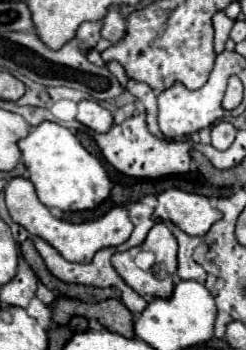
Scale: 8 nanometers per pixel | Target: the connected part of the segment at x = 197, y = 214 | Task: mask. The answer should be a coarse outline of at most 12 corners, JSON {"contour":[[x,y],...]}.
{"contour":[[181,189],[157,197],[153,217],[201,237],[221,219],[209,199]]}

